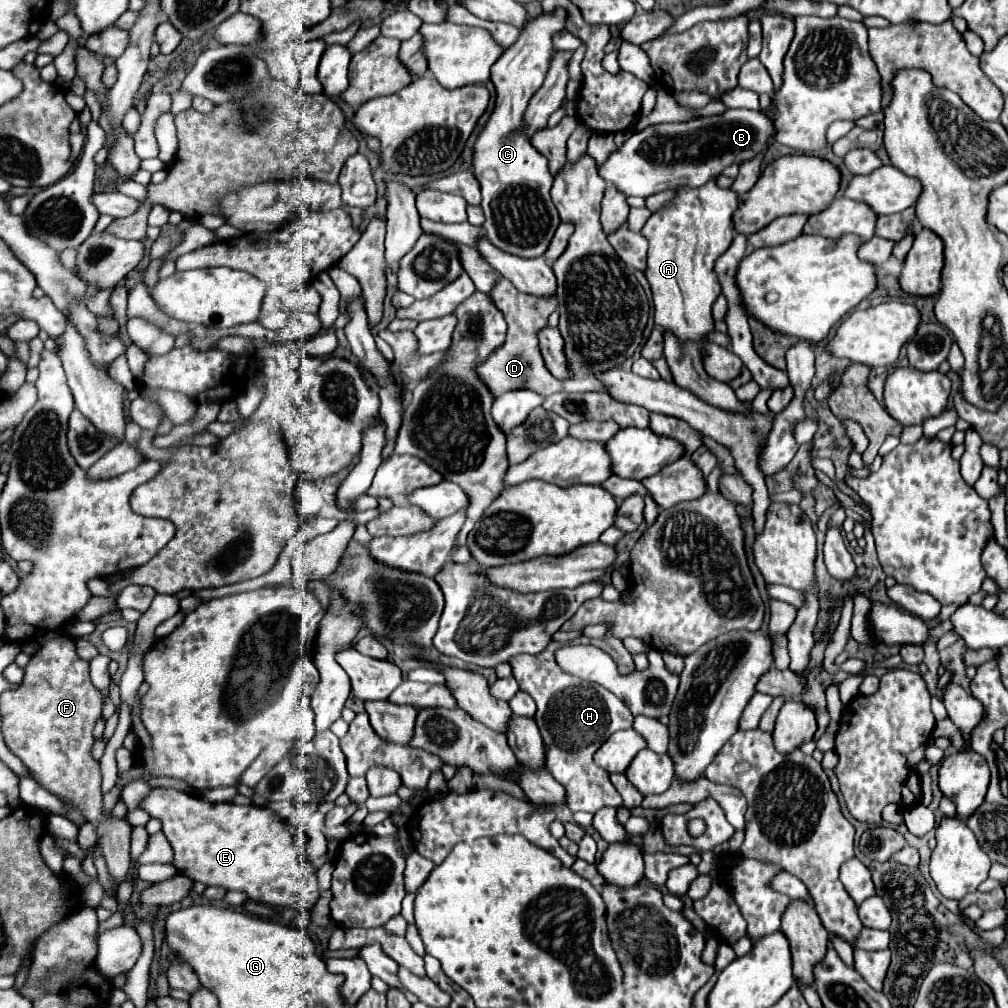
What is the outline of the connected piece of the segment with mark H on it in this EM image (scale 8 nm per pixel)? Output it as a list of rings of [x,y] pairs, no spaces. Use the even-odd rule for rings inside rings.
[[[550,642],[544,652],[536,656],[518,654],[512,656],[508,664],[512,666],[512,674],[520,690],[528,692],[538,706],[534,720],[544,738],[546,768],[566,788],[568,808],[572,812],[584,810],[594,814],[602,806],[620,806],[622,798],[612,786],[610,774],[596,766],[592,756],[614,732],[632,728],[634,716],[610,690],[596,682],[572,678],[568,672],[560,670],[558,662],[554,660],[554,652],[562,646],[562,642]]]

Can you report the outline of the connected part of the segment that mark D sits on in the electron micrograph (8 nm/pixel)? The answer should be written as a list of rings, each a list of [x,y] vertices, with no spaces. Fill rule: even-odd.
[[[498,278],[496,286],[488,292],[488,296],[490,296],[490,302],[504,314],[504,320],[508,324],[508,334],[506,334],[504,344],[500,348],[496,348],[484,362],[480,362],[476,366],[478,378],[484,380],[484,386],[488,386],[488,390],[494,396],[506,394],[508,390],[536,390],[536,394],[540,394],[544,398],[548,398],[560,390],[564,390],[564,392],[602,390],[602,386],[596,378],[592,378],[592,380],[582,378],[582,382],[558,380],[548,372],[544,358],[540,354],[538,332],[548,326],[548,316],[556,310],[556,300],[544,300],[544,298],[530,296],[530,294],[522,294],[506,278]]]

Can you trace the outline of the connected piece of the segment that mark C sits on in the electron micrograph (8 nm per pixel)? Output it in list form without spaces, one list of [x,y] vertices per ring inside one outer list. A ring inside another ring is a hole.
[[[564,10],[532,18],[520,32],[516,44],[512,44],[492,66],[490,80],[496,88],[496,102],[484,130],[478,134],[474,144],[472,166],[474,176],[482,186],[482,210],[486,216],[482,226],[486,230],[486,238],[496,248],[520,258],[542,256],[544,250],[548,250],[548,242],[552,242],[552,234],[560,224],[556,206],[550,200],[552,174],[548,170],[548,160],[520,130],[524,128],[526,106],[534,92],[542,86],[548,62],[554,54],[552,34],[562,30],[564,22]]]

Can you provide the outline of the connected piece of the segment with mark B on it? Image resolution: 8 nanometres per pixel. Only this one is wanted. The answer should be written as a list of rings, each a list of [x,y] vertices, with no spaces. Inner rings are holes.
[[[726,110],[720,116],[700,116],[690,122],[678,122],[678,124],[656,124],[646,130],[634,132],[618,150],[614,150],[608,160],[598,168],[600,178],[614,184],[622,194],[626,196],[650,196],[658,194],[662,190],[670,190],[676,186],[702,186],[710,178],[718,176],[726,166],[740,164],[744,160],[754,158],[768,140],[776,134],[776,128],[772,128],[772,122],[758,110]]]

